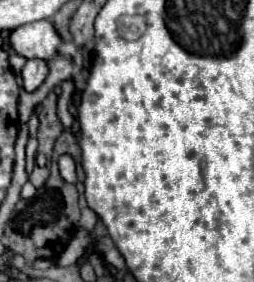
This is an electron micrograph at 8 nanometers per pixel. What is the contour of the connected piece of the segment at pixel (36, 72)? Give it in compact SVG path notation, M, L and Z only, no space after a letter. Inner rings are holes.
M27 59L27 63L19 73L23 79L25 91L35 91L45 81L47 73L49 73L49 65L45 59Z

